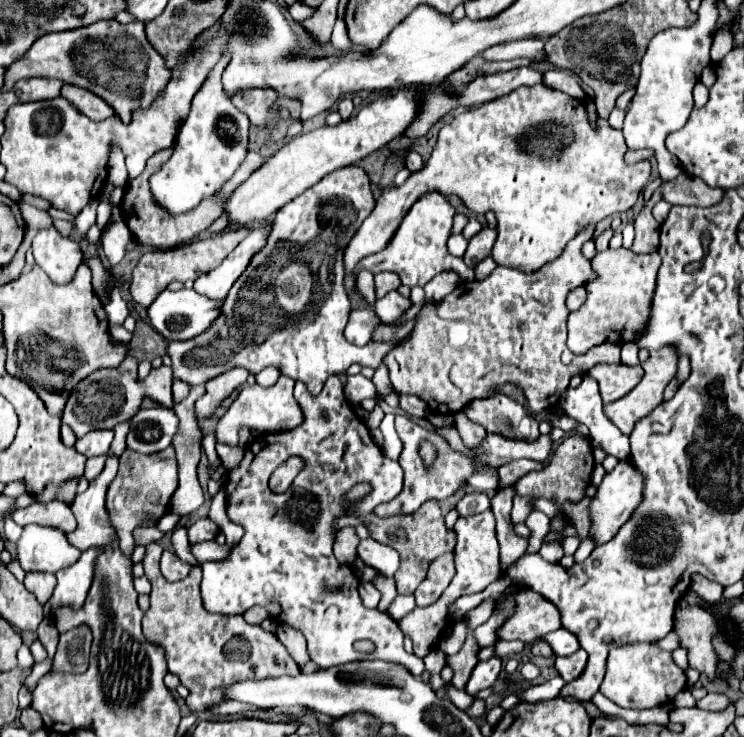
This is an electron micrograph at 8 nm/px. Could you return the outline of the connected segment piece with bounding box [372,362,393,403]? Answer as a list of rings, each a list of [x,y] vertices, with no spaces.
[[[381,362],[380,366],[375,370],[372,381],[378,392],[375,398],[377,403],[381,402],[387,394],[393,391],[393,387],[389,380],[388,369],[383,362]]]

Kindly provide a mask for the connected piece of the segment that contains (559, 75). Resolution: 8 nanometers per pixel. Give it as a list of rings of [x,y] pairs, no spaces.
[[[558,68],[546,70],[544,72],[544,84],[552,86],[556,90],[562,90],[568,96],[578,98],[578,100],[584,100],[584,96],[586,96],[584,90],[580,88],[580,84],[576,82],[576,76],[572,72],[568,72],[568,70],[558,70]]]

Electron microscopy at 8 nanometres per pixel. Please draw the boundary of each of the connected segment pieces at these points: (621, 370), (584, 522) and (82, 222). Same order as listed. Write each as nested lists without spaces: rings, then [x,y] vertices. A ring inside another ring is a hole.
[[[598,364],[590,372],[592,378],[600,384],[600,396],[604,404],[624,398],[636,384],[640,384],[644,370],[640,364],[626,366],[626,364]]]
[[[586,496],[576,504],[568,504],[568,516],[572,516],[572,524],[578,530],[578,538],[586,538],[586,534],[592,528],[592,518],[590,518],[590,502],[592,498]]]
[[[92,200],[92,204],[88,204],[88,206],[76,216],[76,220],[74,220],[76,230],[78,230],[82,236],[88,232],[88,228],[90,228],[90,226],[94,224],[94,220],[96,220],[96,206],[98,206],[98,202]]]

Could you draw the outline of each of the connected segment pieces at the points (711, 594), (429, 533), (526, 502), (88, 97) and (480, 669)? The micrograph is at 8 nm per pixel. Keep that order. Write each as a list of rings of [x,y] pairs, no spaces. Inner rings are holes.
[[[692,574],[692,584],[690,590],[694,590],[700,598],[708,600],[708,602],[716,602],[722,598],[722,586],[714,580],[708,580],[702,574]]]
[[[426,500],[412,514],[400,514],[400,516],[390,516],[390,518],[376,518],[374,514],[368,514],[368,516],[364,516],[364,522],[366,522],[368,530],[372,532],[372,538],[376,538],[378,542],[384,542],[400,552],[402,562],[394,576],[398,594],[414,594],[416,586],[426,576],[430,560],[434,560],[434,556],[444,554],[448,548],[456,546],[456,532],[446,526],[442,510],[436,500]]]
[[[516,496],[516,498],[514,498],[514,508],[512,508],[512,524],[522,524],[522,522],[526,520],[528,512],[532,512],[530,498]]]
[[[64,84],[62,86],[62,96],[76,108],[80,110],[82,114],[86,114],[88,118],[92,120],[106,120],[108,116],[114,114],[114,110],[104,102],[100,100],[100,96],[84,90],[84,88],[76,88],[76,86],[70,86],[70,84]]]
[[[494,656],[494,658],[486,660],[486,662],[480,662],[480,664],[474,668],[472,678],[468,680],[466,692],[474,696],[474,694],[478,694],[478,692],[484,690],[484,688],[494,686],[496,678],[498,678],[498,658]]]

